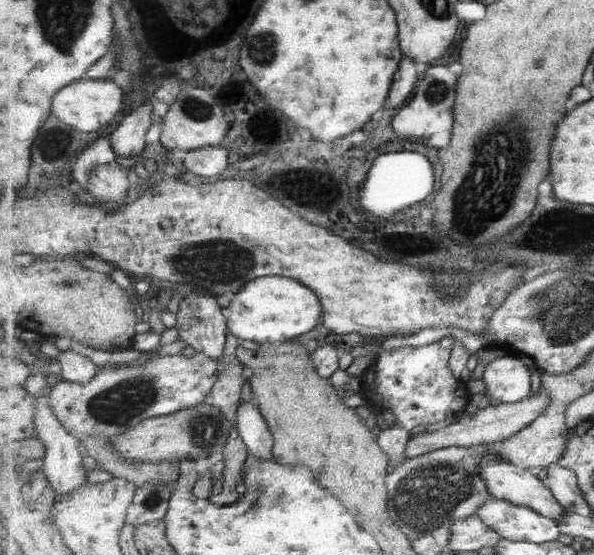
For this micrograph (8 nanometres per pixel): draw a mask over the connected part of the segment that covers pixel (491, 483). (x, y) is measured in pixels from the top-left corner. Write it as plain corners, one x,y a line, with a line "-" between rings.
487,454
480,461
480,474
493,498
511,502
516,506
532,507
542,516
551,519
558,520
564,514
565,509
554,497
552,489
547,486
545,481
537,477
537,473
533,469
513,465
511,462
504,460
502,455
500,458
493,454

